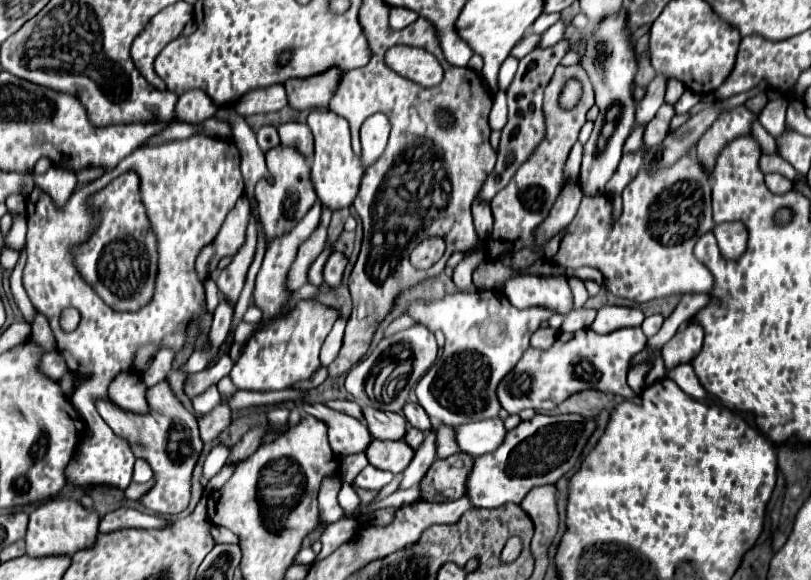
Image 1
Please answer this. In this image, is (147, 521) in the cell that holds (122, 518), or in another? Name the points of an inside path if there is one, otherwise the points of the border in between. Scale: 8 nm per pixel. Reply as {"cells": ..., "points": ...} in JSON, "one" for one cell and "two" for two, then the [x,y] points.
{"cells":"one","points":[[135,520]]}

